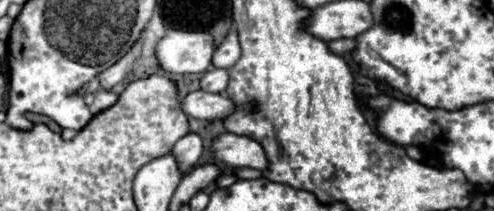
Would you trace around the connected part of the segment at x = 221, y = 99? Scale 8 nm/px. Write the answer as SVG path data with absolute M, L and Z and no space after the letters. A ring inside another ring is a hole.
M191 92L183 100L183 112L197 120L225 120L237 110L233 100L227 94L211 94L211 92Z

